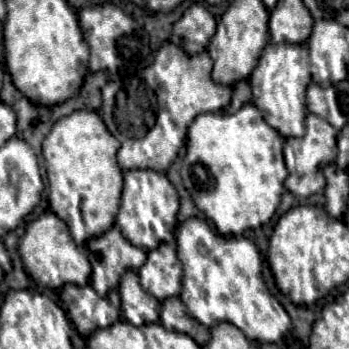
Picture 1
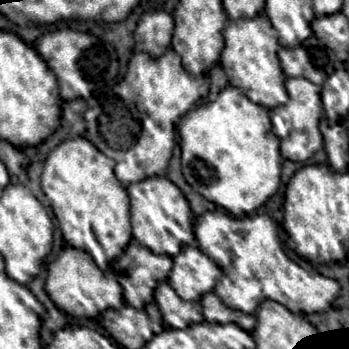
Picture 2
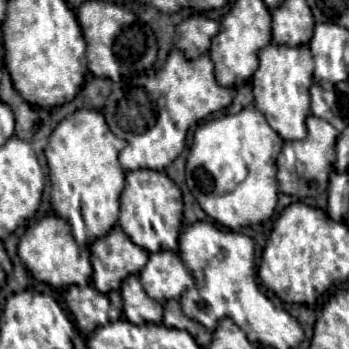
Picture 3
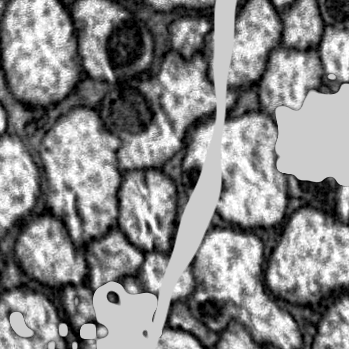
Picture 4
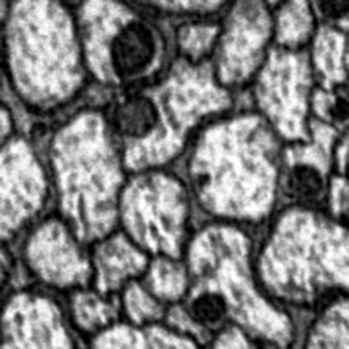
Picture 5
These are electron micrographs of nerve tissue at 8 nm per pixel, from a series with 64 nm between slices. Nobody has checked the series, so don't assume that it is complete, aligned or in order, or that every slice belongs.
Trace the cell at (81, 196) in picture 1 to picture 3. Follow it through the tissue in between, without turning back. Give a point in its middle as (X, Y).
(83, 155)

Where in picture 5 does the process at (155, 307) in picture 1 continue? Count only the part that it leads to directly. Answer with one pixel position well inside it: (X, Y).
(140, 307)

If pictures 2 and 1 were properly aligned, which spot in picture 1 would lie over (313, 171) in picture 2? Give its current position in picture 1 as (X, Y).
(308, 211)

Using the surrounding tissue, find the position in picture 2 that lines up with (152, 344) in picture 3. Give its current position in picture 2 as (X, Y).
(201, 343)

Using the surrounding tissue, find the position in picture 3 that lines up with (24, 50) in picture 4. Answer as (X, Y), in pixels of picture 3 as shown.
(28, 51)

